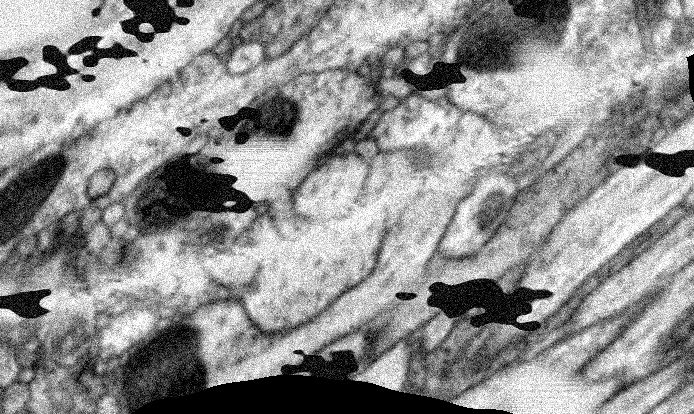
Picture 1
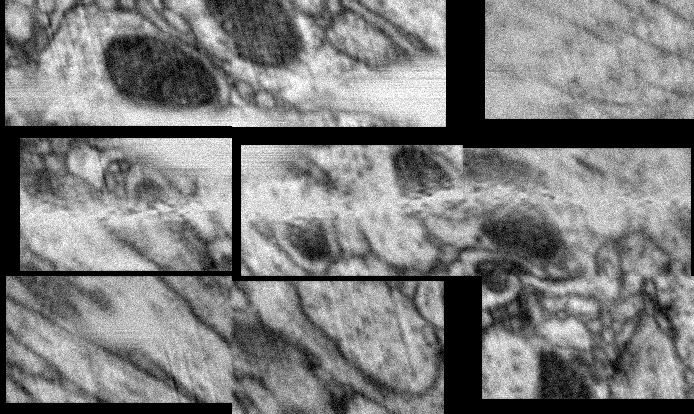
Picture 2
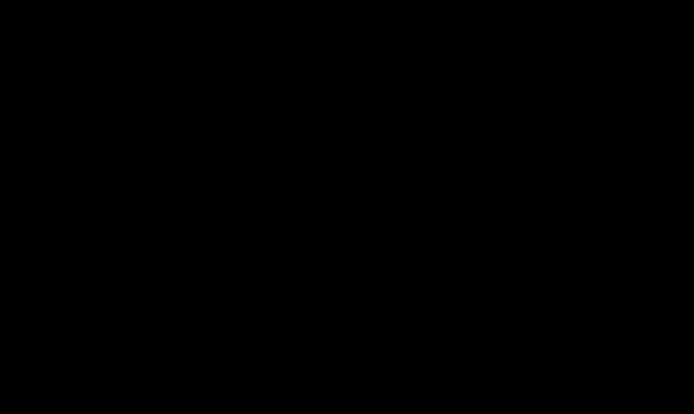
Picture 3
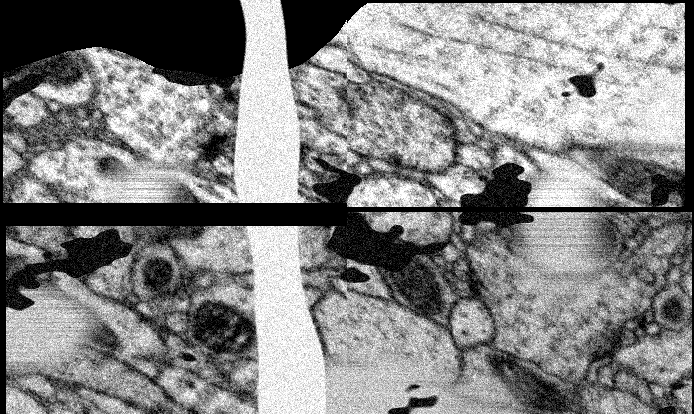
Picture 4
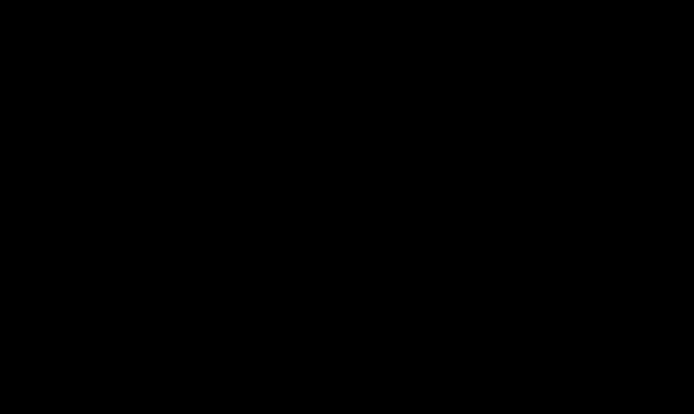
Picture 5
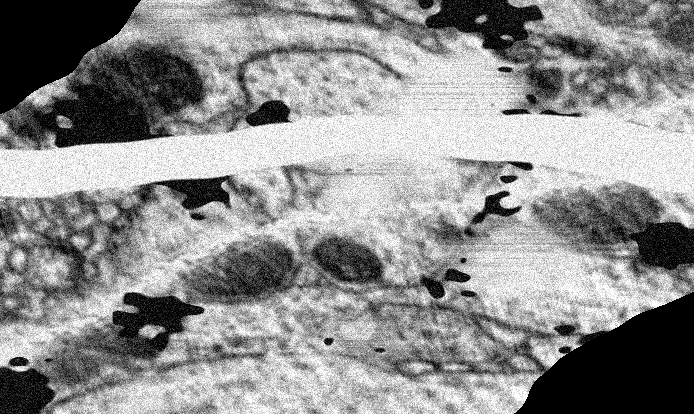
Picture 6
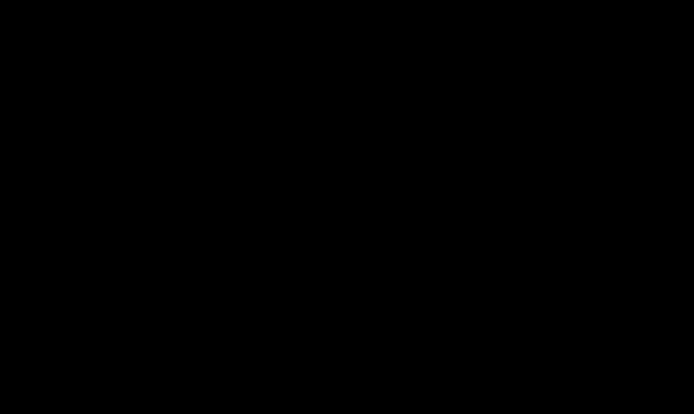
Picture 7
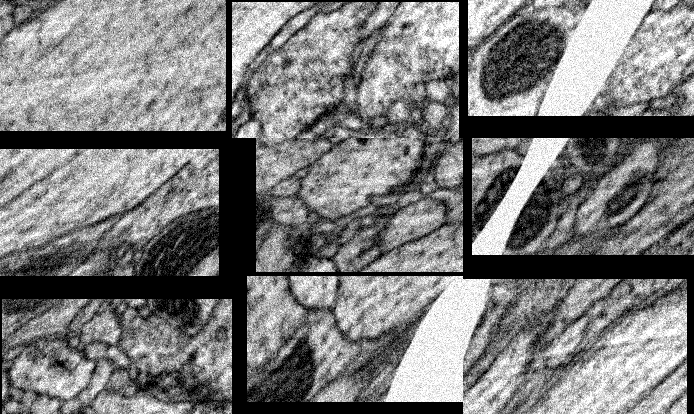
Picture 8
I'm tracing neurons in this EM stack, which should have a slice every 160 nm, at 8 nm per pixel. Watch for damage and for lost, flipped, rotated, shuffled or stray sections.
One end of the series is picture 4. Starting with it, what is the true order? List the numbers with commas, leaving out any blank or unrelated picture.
4, 8, 6, 1, 2

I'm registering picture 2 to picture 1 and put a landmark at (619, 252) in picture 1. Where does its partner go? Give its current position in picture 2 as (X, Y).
(82, 296)

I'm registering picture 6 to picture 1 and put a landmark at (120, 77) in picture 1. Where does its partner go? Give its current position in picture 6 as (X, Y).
(260, 385)

